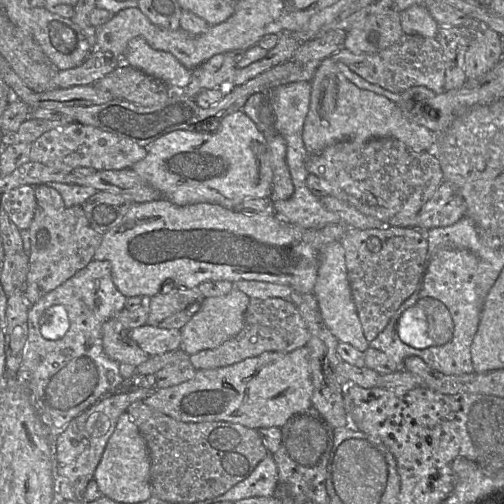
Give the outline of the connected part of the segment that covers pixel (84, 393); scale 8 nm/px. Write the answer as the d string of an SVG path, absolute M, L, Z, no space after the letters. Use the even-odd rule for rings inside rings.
M92 260L71 278L43 295L28 310L27 340L16 380L27 386L32 405L43 423L52 425L56 430L62 431L73 418L102 397L115 393L114 390L123 383L120 363L106 355L102 342L102 325L125 308L127 300L113 283L111 272L109 261Z

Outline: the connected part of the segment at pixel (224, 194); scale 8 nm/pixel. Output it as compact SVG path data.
M242 110L235 111L223 117L215 132L175 130L159 137L153 141L149 147L147 147L147 155L145 158L134 164L131 168L142 180L158 190L162 194L162 197L170 200L178 206L186 206L196 203L209 203L217 204L228 209L236 209L236 206L238 206L238 204L246 198L270 197L272 190L273 170L271 165L271 153L265 135L258 129L253 120L251 120Z

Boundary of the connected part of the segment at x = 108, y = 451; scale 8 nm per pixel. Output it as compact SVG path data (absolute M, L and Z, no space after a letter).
M123 412L108 439L93 479L97 482L101 493L113 501L120 503L145 501L152 496L150 465L148 448L139 428L131 416Z

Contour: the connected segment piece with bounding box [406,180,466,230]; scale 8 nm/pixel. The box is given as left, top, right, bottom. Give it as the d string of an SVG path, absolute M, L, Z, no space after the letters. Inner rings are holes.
M442 181L438 186L434 194L429 200L422 206L412 227L406 228L415 228L418 230L429 230L435 227L444 227L452 225L464 217L466 212L466 202L459 193L457 187L448 181Z

